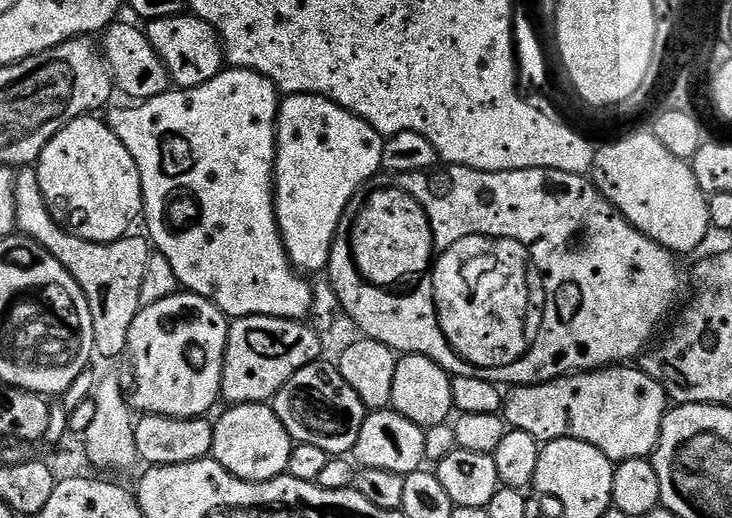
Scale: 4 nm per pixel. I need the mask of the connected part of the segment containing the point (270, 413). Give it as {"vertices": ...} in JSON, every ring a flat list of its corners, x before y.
{"vertices":[[271,403,237,404,225,409,220,421,215,421,212,430,214,442,211,459,217,460,230,474,250,482,266,482,276,476,285,475,294,441,286,426,282,426]]}

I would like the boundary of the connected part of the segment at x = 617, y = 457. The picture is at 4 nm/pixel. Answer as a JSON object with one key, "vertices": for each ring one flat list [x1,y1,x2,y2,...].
{"vertices":[[609,366,590,372,578,372,561,376,545,384,516,386,507,393,502,404,502,416,509,420,513,429,530,434,535,440,547,442,554,439,581,439,596,446,613,462,643,460,651,457,660,440,664,414,670,407,668,394,654,378,650,378,636,366]]}

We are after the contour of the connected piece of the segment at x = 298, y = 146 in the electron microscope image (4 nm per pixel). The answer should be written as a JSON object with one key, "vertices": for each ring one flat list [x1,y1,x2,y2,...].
{"vertices":[[288,94,279,101,278,115,276,118,276,171,274,173,274,199,276,201,276,222,280,225,280,237,284,240,284,248,288,252,288,259,292,261,293,268,301,273,308,272,323,273,328,267,328,259,332,253,332,244,336,241,336,232,340,229,341,220,345,219,348,203,352,200,352,195,382,168,382,154,384,153,385,137,353,112,347,112,342,106,338,106,332,100,324,96,309,96,307,94]]}

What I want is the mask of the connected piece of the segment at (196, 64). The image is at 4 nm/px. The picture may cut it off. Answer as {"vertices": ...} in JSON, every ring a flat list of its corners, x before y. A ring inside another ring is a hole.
{"vertices":[[195,14,168,16,151,21,147,25,146,35,166,66,169,81,177,89,197,88,213,80,226,67,224,46,214,26]]}

